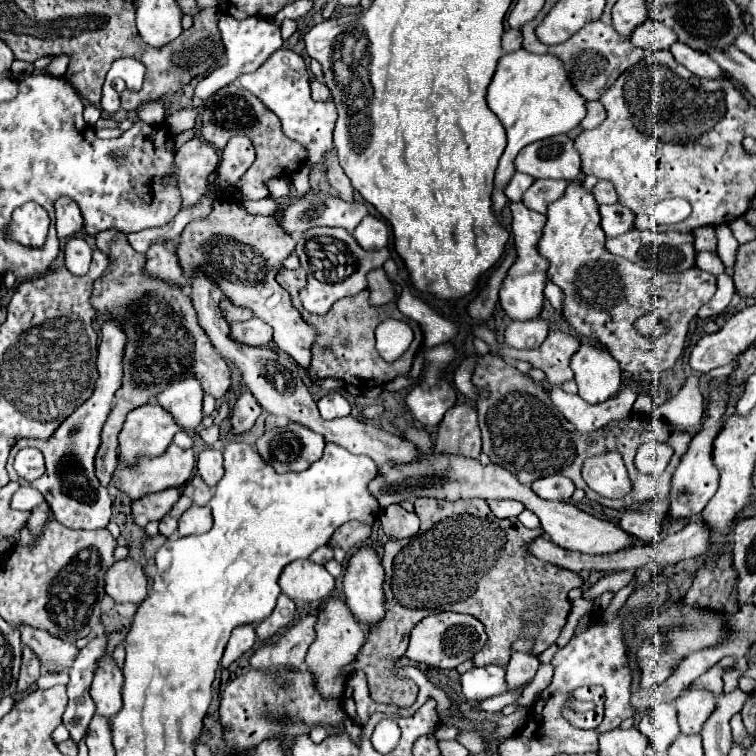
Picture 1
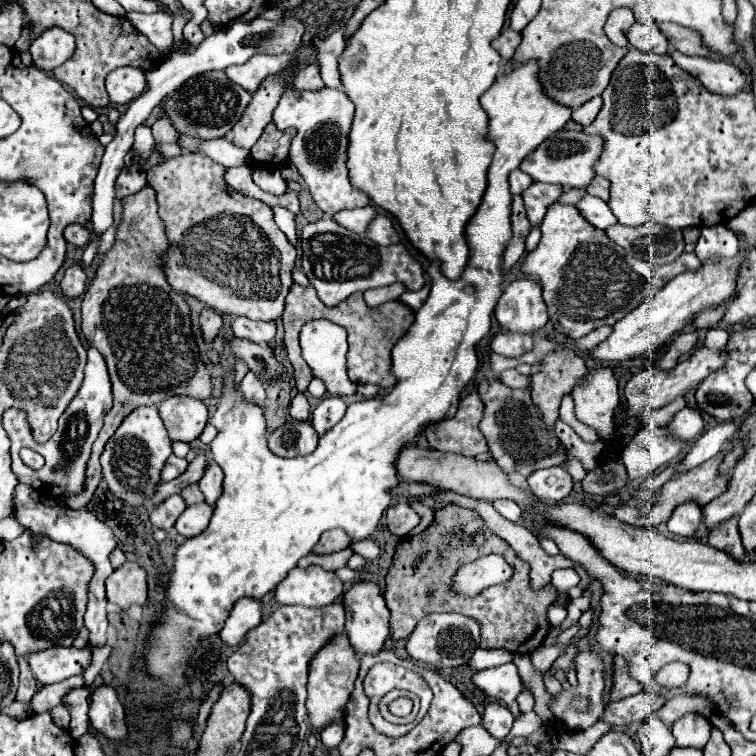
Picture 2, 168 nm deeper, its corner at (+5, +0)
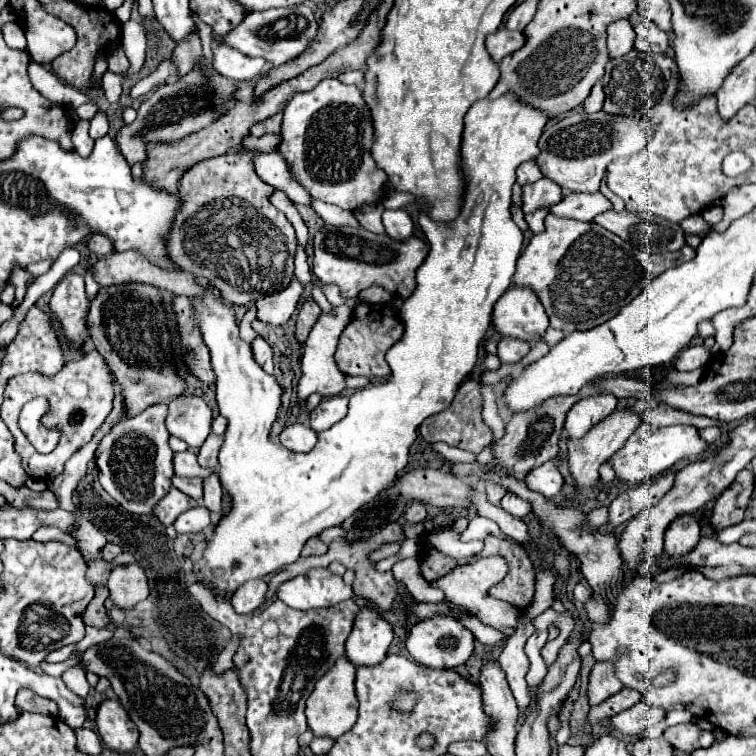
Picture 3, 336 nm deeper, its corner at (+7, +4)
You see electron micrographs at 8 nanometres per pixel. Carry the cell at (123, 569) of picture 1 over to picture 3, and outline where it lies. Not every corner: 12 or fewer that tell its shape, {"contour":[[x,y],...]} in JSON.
{"contour":[[119,564],[109,576],[109,598],[133,608],[149,596],[139,564]]}

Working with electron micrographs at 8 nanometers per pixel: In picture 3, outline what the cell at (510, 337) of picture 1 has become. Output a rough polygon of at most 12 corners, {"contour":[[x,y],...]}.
{"contour":[[499,340],[497,356],[515,364],[529,352],[525,340]]}

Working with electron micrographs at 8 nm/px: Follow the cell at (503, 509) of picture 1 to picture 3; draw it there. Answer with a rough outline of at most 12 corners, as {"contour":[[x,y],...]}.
{"contour":[[511,492],[503,496],[501,508],[515,518],[531,512],[529,504]]}

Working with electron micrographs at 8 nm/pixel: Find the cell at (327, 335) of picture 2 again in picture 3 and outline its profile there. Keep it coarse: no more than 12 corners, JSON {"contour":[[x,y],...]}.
{"contour":[[333,306],[313,324],[303,348],[301,400],[345,390],[335,348],[351,320]]}

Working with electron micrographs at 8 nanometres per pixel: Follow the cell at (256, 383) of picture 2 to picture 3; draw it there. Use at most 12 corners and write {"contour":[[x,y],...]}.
{"contour":[[263,338],[251,344],[255,362],[273,374],[273,352]]}

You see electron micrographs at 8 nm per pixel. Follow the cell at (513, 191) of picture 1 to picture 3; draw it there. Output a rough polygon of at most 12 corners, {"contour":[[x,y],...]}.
{"contour":[[523,162],[517,168],[519,186],[543,178],[535,162]]}

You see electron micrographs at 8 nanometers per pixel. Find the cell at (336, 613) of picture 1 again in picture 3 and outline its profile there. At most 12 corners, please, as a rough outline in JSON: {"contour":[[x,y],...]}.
{"contour":[[337,658],[307,698],[315,736],[355,724],[355,666]]}

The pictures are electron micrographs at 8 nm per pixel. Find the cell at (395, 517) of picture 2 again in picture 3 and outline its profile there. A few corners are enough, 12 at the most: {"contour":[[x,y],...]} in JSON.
{"contour":[[421,502],[405,510],[405,520],[411,524],[423,522],[427,512]]}

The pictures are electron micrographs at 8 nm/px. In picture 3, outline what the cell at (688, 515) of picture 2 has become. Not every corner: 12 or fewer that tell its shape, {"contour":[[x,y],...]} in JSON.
{"contour":[[679,516],[665,532],[665,552],[681,556],[699,542],[695,516]]}

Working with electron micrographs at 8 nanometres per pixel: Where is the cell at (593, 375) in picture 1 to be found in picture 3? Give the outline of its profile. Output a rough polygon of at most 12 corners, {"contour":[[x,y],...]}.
{"contour":[[613,394],[579,400],[565,418],[571,440],[617,408]]}

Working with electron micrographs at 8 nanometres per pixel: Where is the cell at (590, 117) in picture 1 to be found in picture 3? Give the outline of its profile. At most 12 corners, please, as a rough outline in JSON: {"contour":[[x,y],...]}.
{"contour":[[595,84],[583,110],[587,114],[599,112],[603,106],[603,88]]}

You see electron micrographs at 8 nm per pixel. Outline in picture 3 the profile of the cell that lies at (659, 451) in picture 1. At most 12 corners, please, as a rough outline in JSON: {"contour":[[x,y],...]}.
{"contour":[[693,426],[627,438],[611,462],[617,480],[645,484],[707,444]]}

